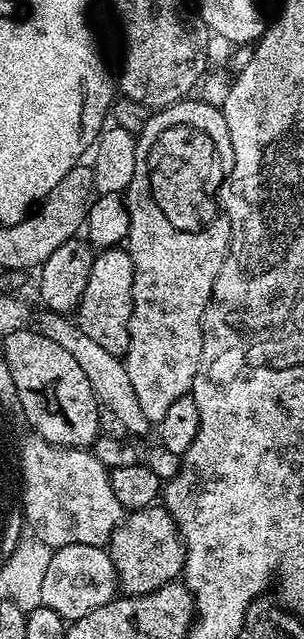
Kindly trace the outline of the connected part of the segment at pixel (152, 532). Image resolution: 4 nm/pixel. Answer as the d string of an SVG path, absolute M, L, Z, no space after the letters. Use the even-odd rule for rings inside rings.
M163 505L129 511L106 544L116 570L116 582L125 596L154 593L162 585L179 580L184 569L184 540L174 517Z

